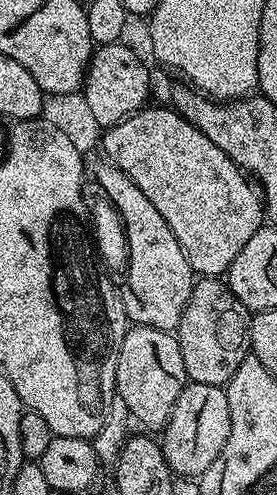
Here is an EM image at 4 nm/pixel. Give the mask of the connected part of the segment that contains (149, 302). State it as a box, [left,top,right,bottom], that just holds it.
[83,163,195,332]

